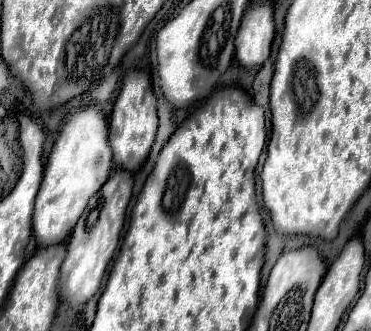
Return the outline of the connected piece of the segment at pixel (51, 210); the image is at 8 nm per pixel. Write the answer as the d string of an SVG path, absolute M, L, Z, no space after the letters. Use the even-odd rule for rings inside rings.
M96 107L74 113L64 125L46 161L44 179L34 205L34 237L40 247L56 245L70 237L90 197L106 183L112 171L112 149L108 145L108 123Z

